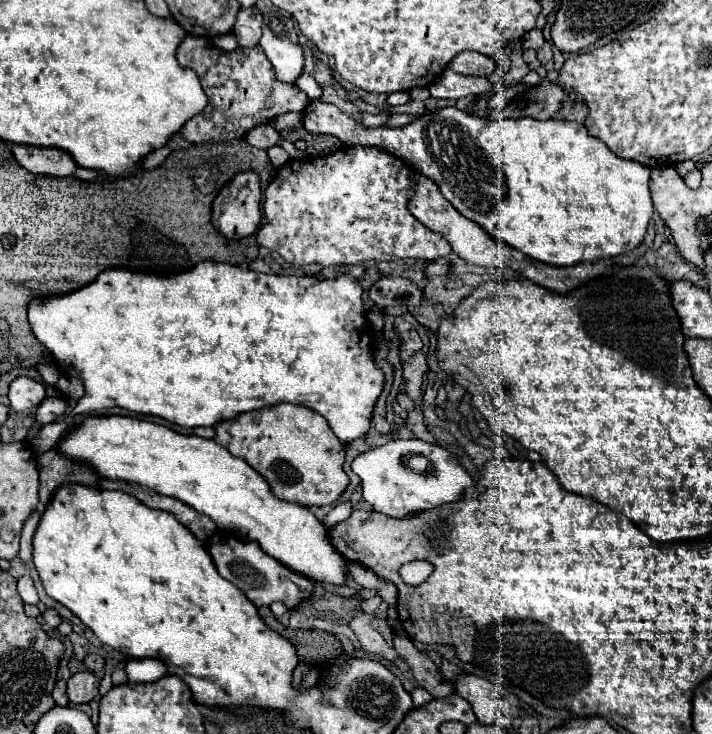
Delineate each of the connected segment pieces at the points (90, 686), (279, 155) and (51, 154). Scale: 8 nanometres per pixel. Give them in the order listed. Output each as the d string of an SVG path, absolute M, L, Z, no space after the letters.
M80 671L68 679L66 693L72 705L90 703L98 695L98 679L90 671Z
M273 146L267 150L269 159L275 168L280 168L289 159L288 154L280 146Z
M12 145L16 161L34 175L54 175L54 177L70 177L78 171L76 161L70 153L56 147L28 147L28 145Z

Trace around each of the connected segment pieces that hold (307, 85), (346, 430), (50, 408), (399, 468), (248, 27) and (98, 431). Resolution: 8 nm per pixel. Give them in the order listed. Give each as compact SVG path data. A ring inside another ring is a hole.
M302 73L302 75L296 79L296 85L298 85L308 97L312 97L312 99L320 99L320 95L322 95L320 85L314 81L314 77L310 77L310 75L306 75L306 73Z
M202 261L192 269L178 271L178 273L144 273L144 271L130 271L130 269L106 269L102 271L92 283L84 285L82 289L76 289L72 293L64 295L48 295L42 297L38 295L28 303L28 321L32 327L32 333L36 339L52 353L52 357L64 365L64 369L78 377L84 387L86 395L78 401L74 407L74 413L88 413L88 411L98 411L98 409L110 409L110 407L122 407L132 413L140 415L156 415L162 417L170 423L182 425L182 427L212 427L224 419L234 419L238 413L252 411L252 409L262 409L270 407L276 403L298 403L306 405L320 415L326 417L330 423L332 431L342 443L348 443L352 439L362 437L368 427L370 427L370 417L374 403L382 391L384 375L376 367L372 359L372 349L374 343L370 341L370 327L368 321L364 319L364 305L362 305L362 287L358 283L360 273L366 271L362 267L352 267L346 275L340 275L338 279L316 279L316 277L294 277L294 275L268 275L268 273L254 273L254 271L244 271L236 265L228 263L216 263L216 261Z
M46 397L42 401L42 405L38 407L36 415L34 415L34 423L38 423L38 425L54 423L66 413L66 409L68 409L66 399L62 399L62 397Z
M408 439L408 441L390 441L382 447L370 449L366 453L360 453L352 461L352 471L360 477L364 499L380 513L386 513L388 517L404 517L408 513L416 513L420 509L430 509L442 503L452 503L462 497L462 491L472 487L472 475L464 471L464 467L456 461L456 457L446 451L444 447L438 447L434 443L426 443L420 439ZM412 455L422 455L428 461L428 467L424 473L418 473L410 467Z
M256 7L250 9L240 9L232 35L236 37L238 45L244 49L254 49L262 37L262 13Z
M88 415L58 441L56 451L88 463L104 479L146 485L160 495L192 505L212 517L220 529L258 541L268 555L314 581L344 583L346 561L332 549L328 529L308 509L276 501L264 477L212 439L180 435L170 427L136 417Z

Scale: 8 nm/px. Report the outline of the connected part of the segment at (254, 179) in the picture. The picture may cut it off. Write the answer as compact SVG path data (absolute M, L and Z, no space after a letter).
M238 171L212 201L212 225L226 239L242 239L252 235L260 225L260 179L252 171Z

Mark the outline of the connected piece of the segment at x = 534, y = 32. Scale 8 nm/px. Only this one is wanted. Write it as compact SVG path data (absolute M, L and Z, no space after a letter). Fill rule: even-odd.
M534 28L522 39L522 48L523 49L535 49L538 50L544 44L545 39L541 29Z

